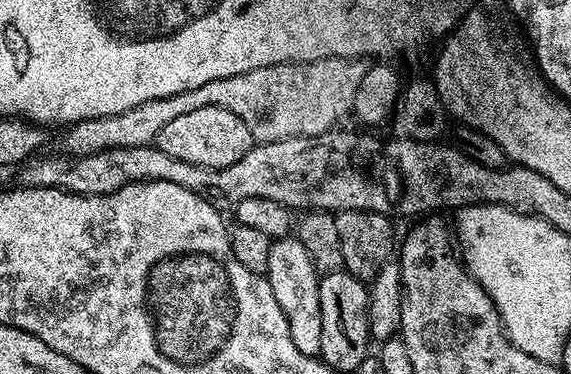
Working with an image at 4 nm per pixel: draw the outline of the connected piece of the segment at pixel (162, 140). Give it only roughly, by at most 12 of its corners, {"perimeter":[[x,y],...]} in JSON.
{"perimeter":[[208,106],[171,120],[155,144],[225,169],[252,149],[237,115]]}

